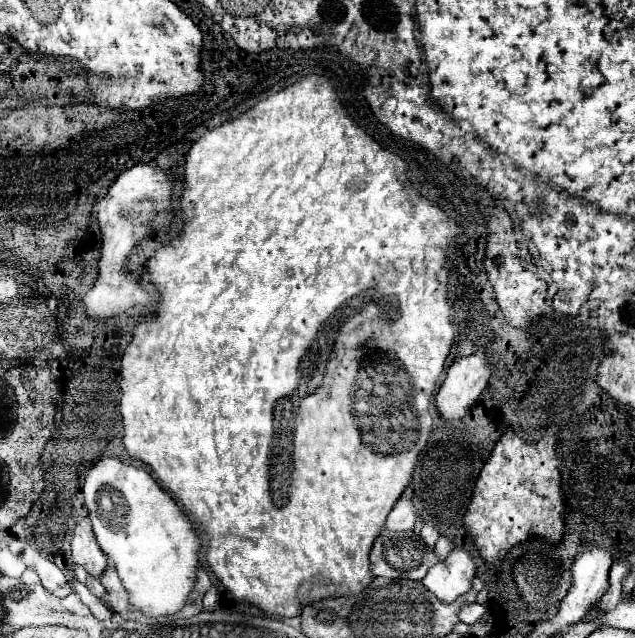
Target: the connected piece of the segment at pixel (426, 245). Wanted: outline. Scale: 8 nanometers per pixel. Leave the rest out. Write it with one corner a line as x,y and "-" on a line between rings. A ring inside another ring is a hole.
314,73
306,75
298,83
270,95
264,101
260,101
258,105
254,105
252,109
242,113
238,119
232,119
232,121
228,121
228,123
224,123
216,129
206,131
192,145
192,149
188,151
188,157
186,157
186,171
184,171
184,195
182,195
184,229
180,231
178,237
164,243
164,247
160,247
148,259
150,281
158,287
158,291
162,293
162,299
160,299
156,317
136,325
134,339
132,339
132,343
128,345
128,349
122,357
120,413
122,413
122,423
124,423
124,447
126,447
130,457
140,459
142,463
152,467
152,471
158,475
162,487
178,501
182,511
198,525
198,531
206,541
208,565
214,571
214,575
222,581
222,585
226,585
230,595
236,601
252,603
252,605
260,607
262,611
270,611
270,613
280,615
280,617
298,617
300,611
310,603
330,599
330,597
340,597
340,595
358,595
360,591
364,591
370,585
372,577
374,577
372,571
370,571
370,559
368,559
372,543
378,537
378,533
382,531
382,527
386,523
386,517
392,511
392,507
396,505
398,497
402,495
406,485
412,481
414,465
418,465
420,453
426,447
430,431
432,431
432,423
434,423
432,401
434,401
434,395
436,395
436,381
440,379
440,373
444,369
444,361
450,355
450,349
452,349
456,333
458,333
458,325
454,323
454,313
448,305
448,279
450,279
450,257
448,257
448,253
456,247
456,239
460,235
464,235
464,231
436,203
432,203
426,195
422,195
414,189
414,185
406,177
408,171
410,169
408,169
406,159
382,149
374,141
374,137
368,135
356,123
356,119
350,115
350,111
336,97
336,87
328,77
314,75
-
404,391
406,391
406,395
410,395
410,407
414,407
414,415
418,415
418,439
414,439
414,423
410,423
410,419
414,419
414,415
410,415
410,411
406,411
406,407
404,407

